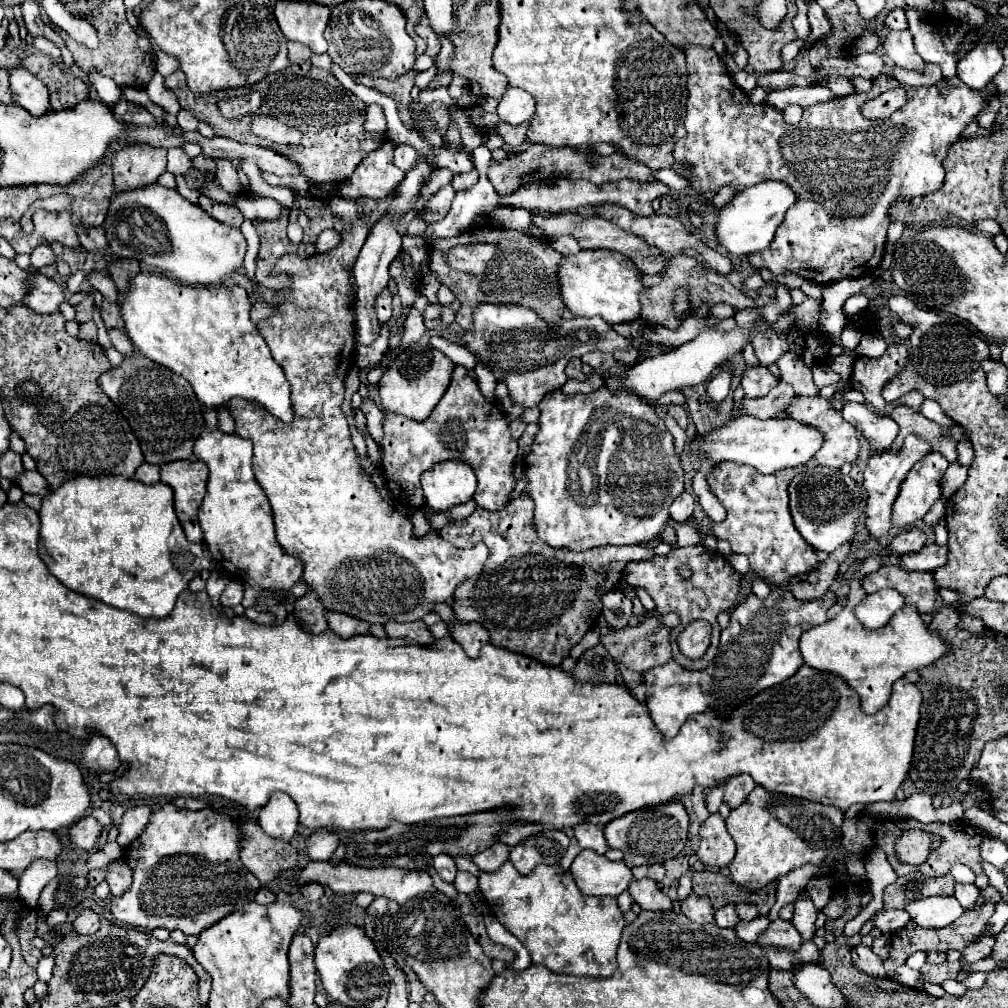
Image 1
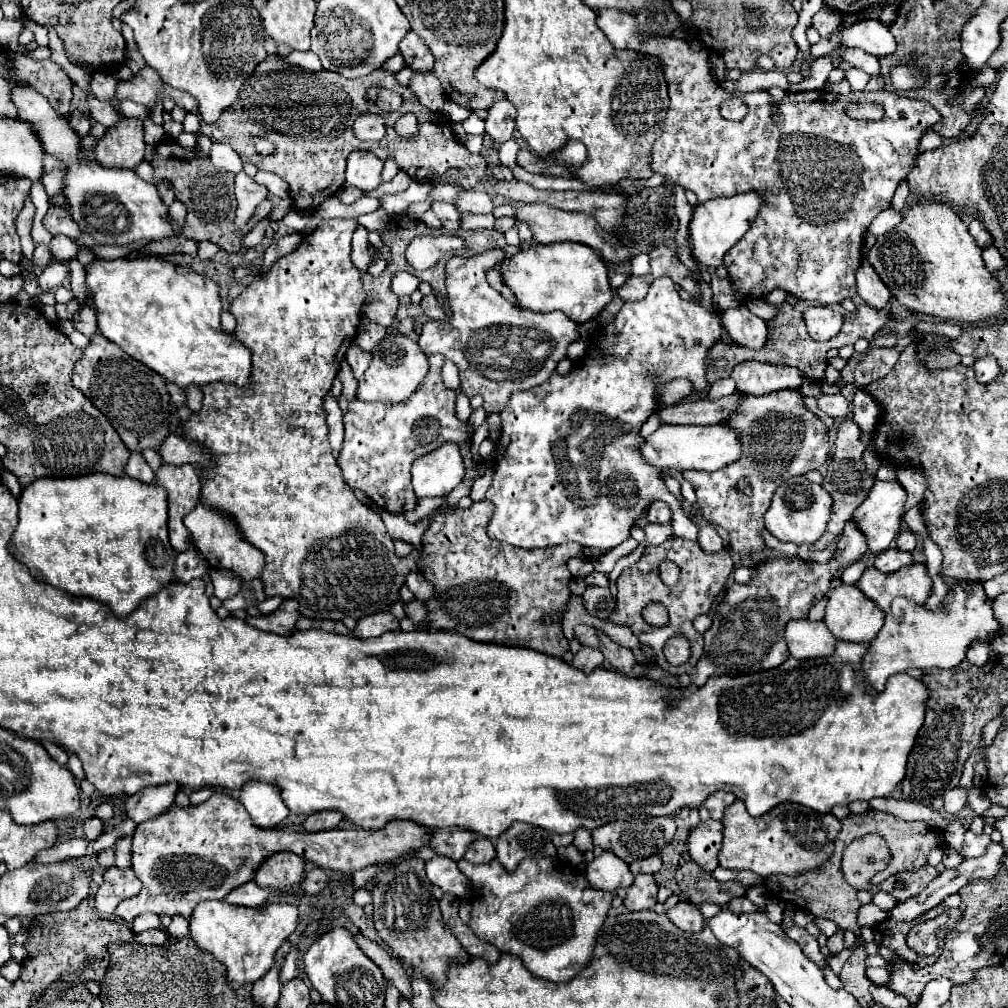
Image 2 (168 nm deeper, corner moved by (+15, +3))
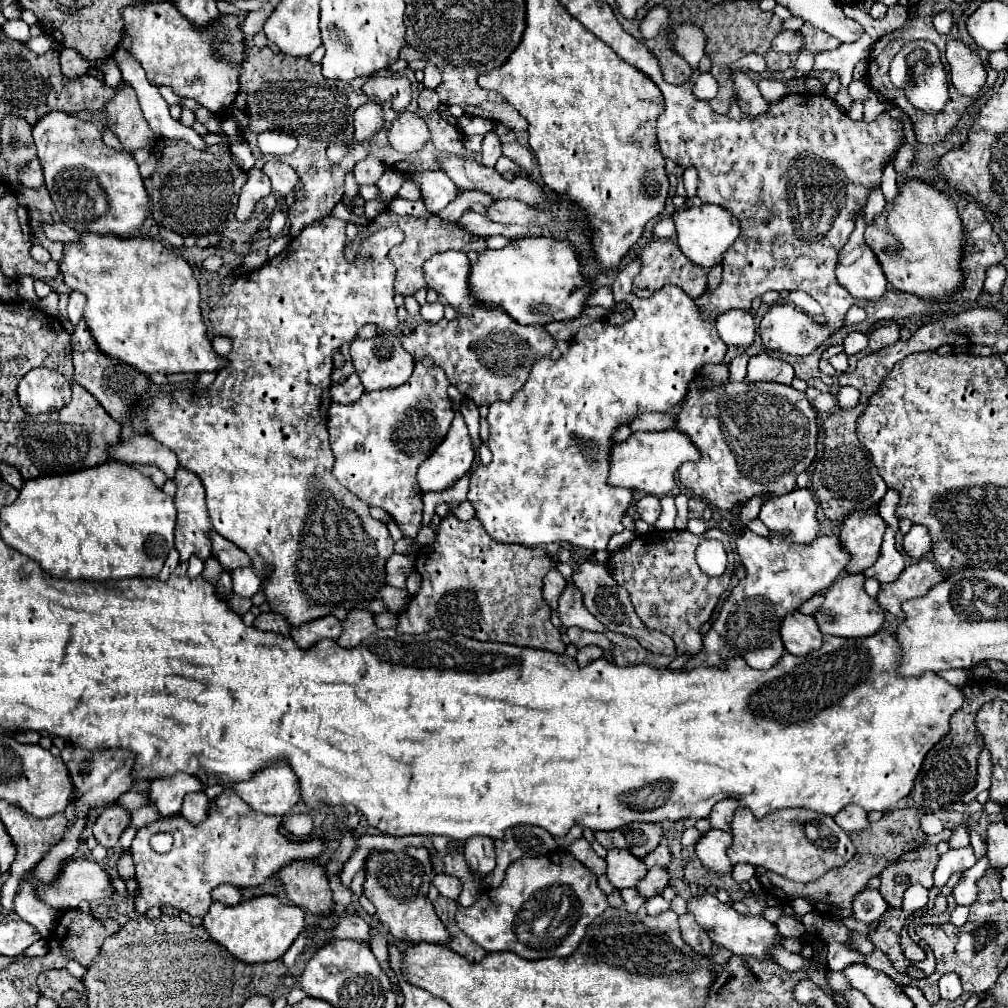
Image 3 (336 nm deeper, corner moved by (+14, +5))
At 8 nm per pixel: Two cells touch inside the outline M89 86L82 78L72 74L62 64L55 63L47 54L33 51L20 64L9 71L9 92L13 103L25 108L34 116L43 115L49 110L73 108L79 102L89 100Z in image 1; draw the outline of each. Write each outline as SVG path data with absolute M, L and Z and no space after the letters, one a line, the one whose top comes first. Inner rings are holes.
M34 50L19 65L44 83L48 89L51 110L73 108L79 102L89 100L88 84L62 64L53 62L47 54Z
M21 65L9 71L9 92L13 103L34 116L51 110L48 89L41 80Z

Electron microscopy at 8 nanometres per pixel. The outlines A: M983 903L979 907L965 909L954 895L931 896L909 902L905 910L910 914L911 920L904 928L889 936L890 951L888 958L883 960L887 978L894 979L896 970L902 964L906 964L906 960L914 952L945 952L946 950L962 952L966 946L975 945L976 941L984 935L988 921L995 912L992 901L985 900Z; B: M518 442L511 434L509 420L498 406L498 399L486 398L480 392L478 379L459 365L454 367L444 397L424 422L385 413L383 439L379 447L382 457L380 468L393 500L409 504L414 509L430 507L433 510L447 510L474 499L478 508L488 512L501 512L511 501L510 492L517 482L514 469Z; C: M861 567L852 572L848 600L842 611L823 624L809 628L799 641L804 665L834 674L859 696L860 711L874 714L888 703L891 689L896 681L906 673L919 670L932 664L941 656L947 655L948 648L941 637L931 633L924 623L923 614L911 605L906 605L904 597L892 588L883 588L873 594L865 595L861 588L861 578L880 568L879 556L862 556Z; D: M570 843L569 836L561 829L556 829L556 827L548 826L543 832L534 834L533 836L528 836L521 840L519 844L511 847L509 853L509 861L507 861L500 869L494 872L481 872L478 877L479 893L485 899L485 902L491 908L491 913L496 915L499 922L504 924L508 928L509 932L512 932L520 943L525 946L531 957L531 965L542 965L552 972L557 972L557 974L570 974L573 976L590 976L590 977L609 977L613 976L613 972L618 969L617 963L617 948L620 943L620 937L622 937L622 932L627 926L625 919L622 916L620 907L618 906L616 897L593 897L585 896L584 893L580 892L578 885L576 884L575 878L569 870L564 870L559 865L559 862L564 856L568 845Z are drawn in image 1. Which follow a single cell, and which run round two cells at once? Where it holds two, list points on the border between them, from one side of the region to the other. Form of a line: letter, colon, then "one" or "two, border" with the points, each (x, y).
A: two, border (965, 909), (957, 919), (941, 928), (924, 928), (911, 918)
B: two, border (473, 498), (476, 487), (473, 469), (461, 459), (445, 458), (420, 476), (426, 506)
C: two, border (865, 595), (853, 611), (855, 617), (865, 627), (870, 629), (882, 626), (905, 605)
D: two, border (509, 860), (523, 874), (529, 873), (540, 863), (558, 865)

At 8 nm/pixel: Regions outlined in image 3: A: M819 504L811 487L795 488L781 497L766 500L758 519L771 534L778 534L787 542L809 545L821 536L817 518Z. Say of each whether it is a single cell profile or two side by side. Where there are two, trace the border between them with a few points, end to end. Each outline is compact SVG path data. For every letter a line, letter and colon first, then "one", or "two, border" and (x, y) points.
A: one

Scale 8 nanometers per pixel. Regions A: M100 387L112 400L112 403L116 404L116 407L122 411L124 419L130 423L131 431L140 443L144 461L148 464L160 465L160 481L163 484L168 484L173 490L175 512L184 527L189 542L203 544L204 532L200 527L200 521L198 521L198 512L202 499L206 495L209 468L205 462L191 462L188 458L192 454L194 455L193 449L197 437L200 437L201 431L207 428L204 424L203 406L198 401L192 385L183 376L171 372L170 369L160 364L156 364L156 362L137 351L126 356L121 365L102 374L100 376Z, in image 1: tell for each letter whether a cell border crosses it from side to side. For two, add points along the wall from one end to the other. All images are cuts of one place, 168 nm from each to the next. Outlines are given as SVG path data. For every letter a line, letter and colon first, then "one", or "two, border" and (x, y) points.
A: two, border (187, 459), (168, 461), (160, 465)

